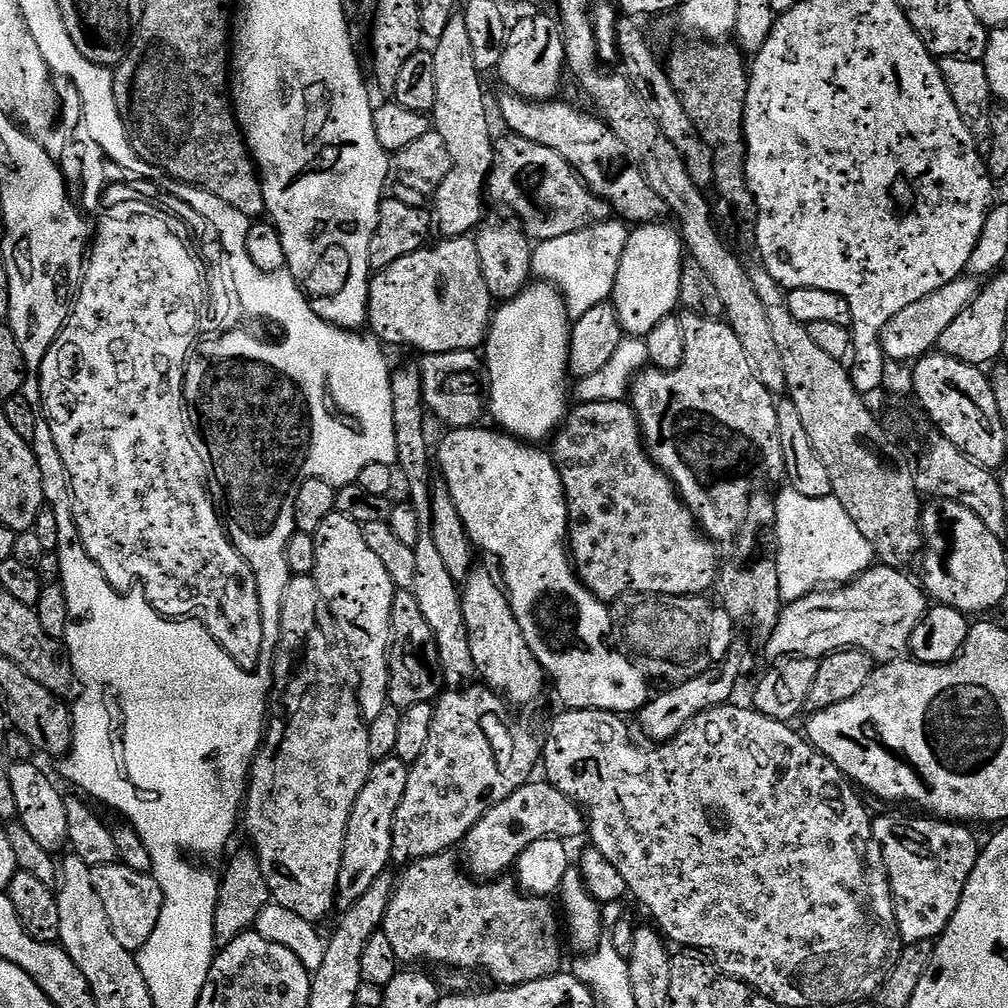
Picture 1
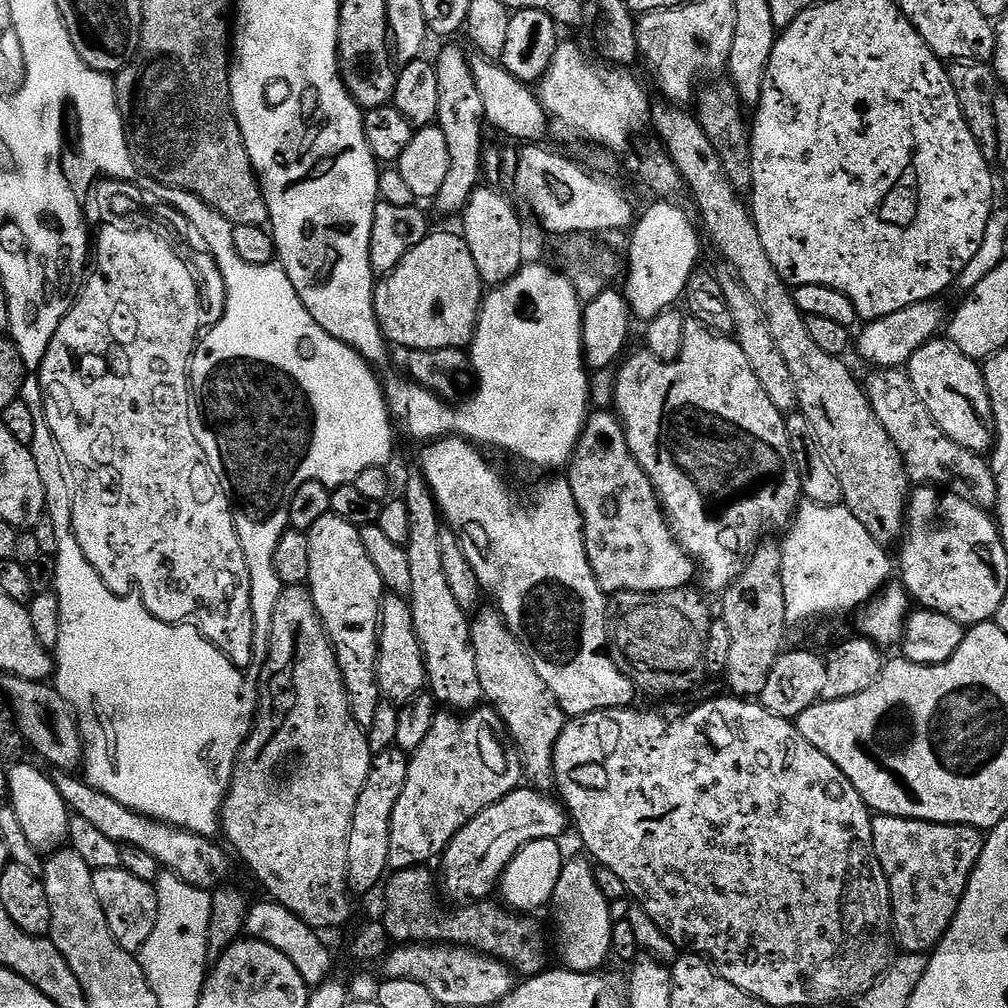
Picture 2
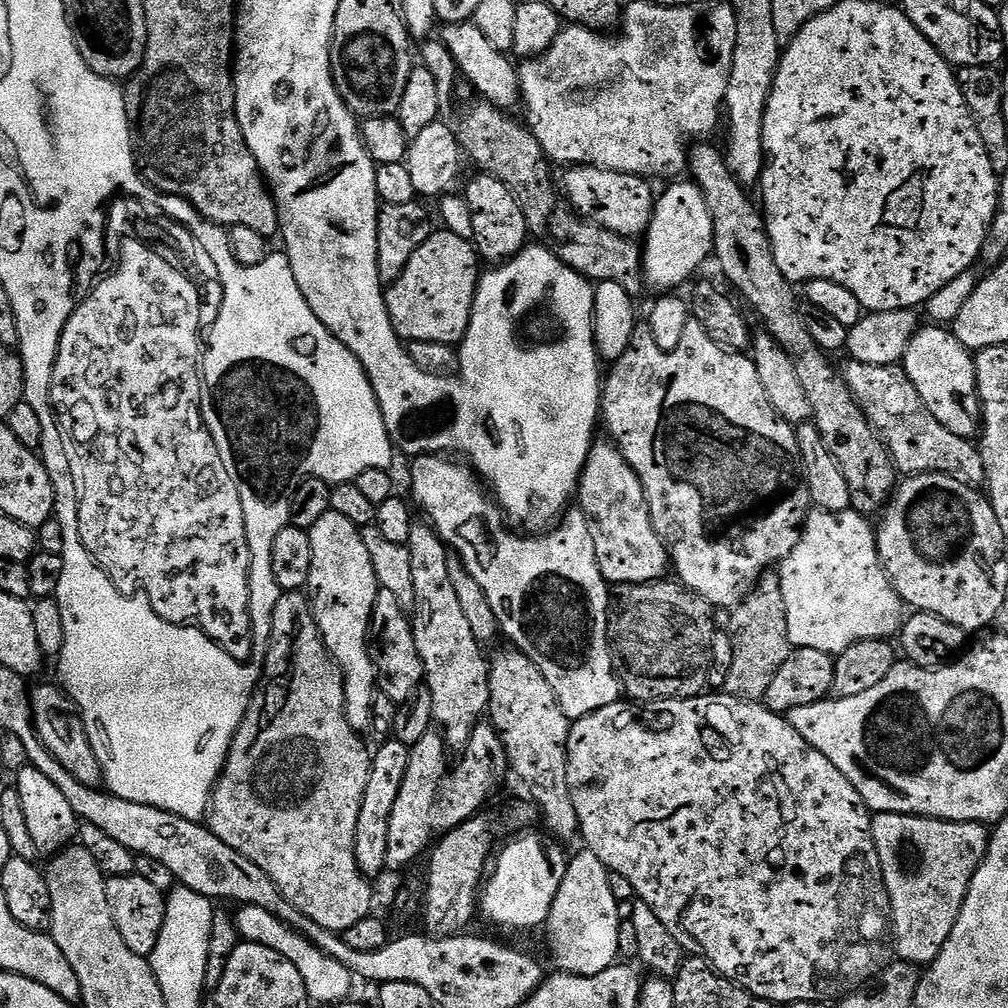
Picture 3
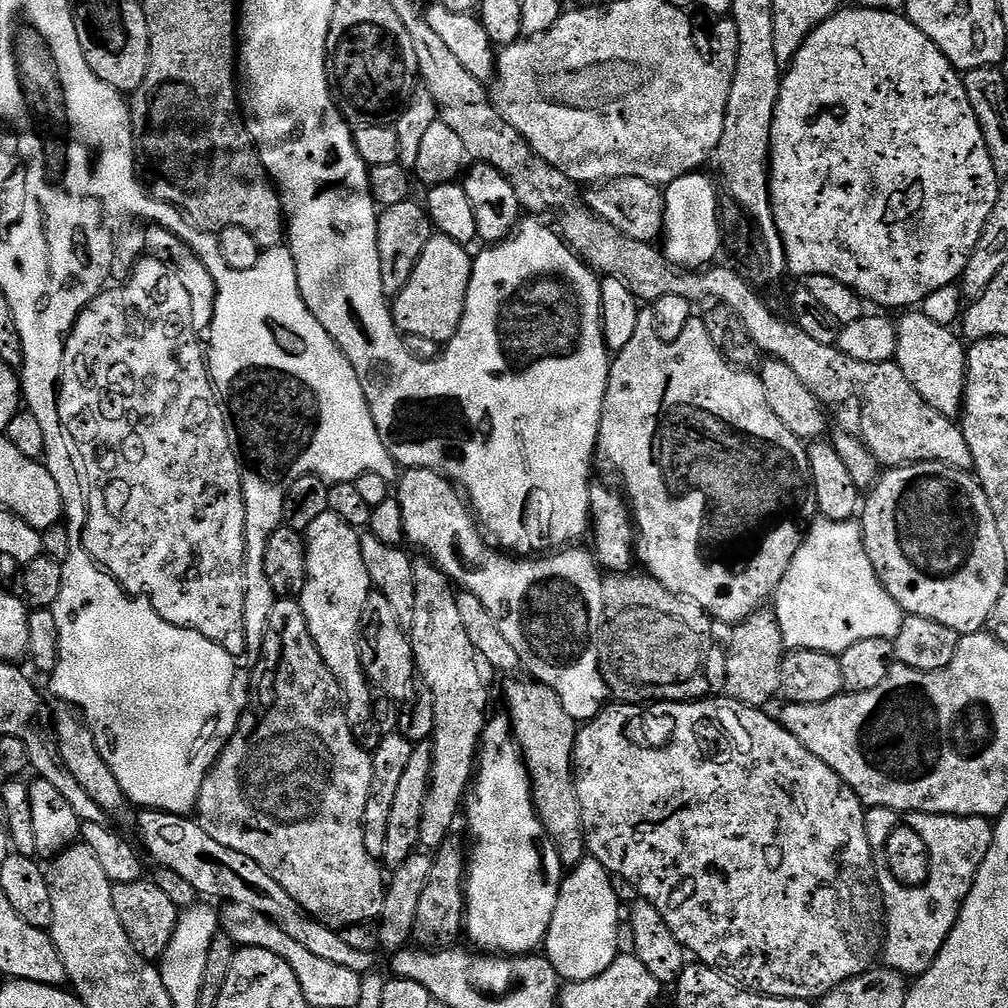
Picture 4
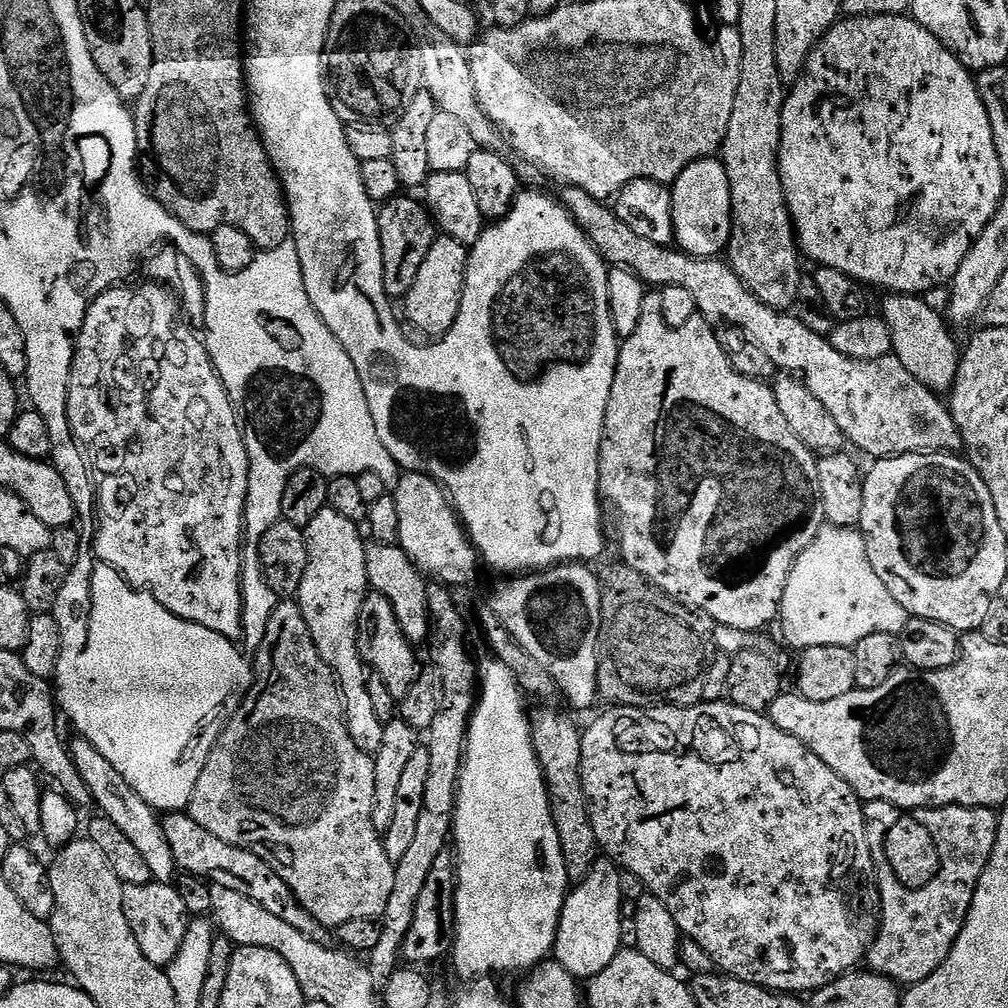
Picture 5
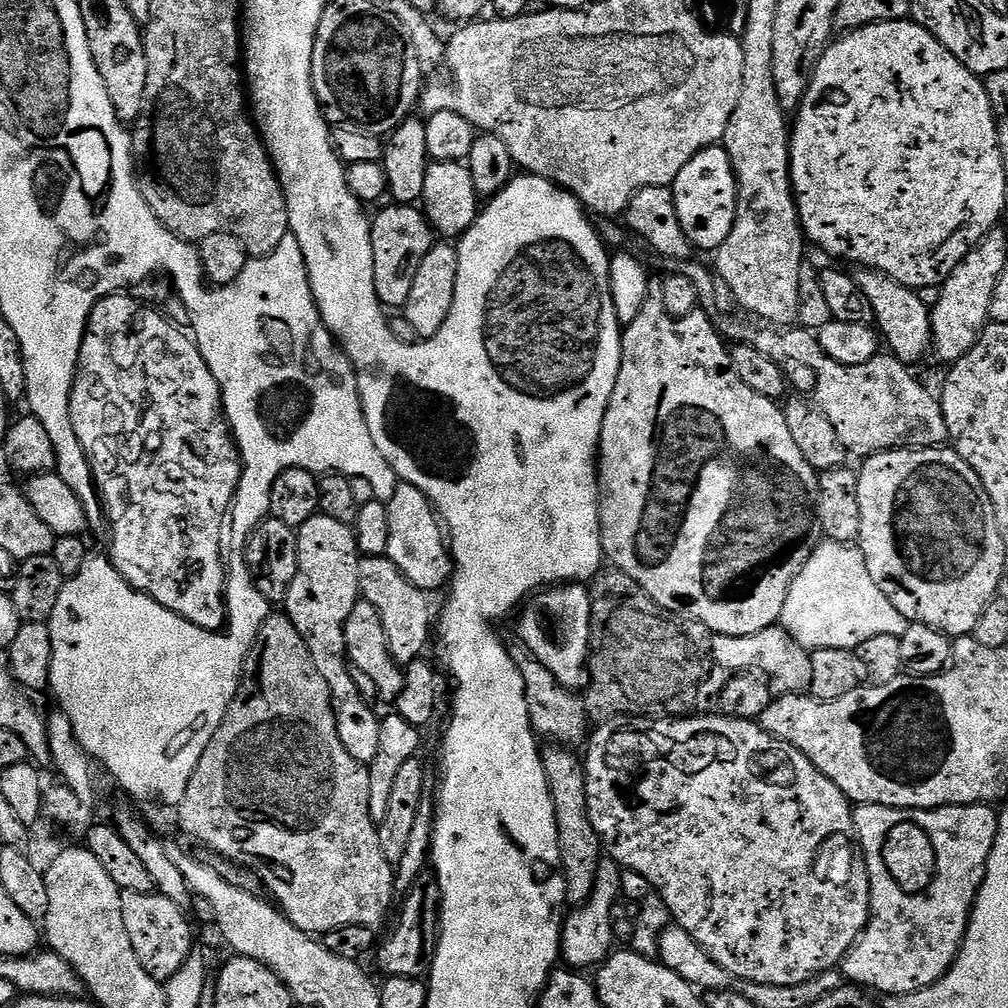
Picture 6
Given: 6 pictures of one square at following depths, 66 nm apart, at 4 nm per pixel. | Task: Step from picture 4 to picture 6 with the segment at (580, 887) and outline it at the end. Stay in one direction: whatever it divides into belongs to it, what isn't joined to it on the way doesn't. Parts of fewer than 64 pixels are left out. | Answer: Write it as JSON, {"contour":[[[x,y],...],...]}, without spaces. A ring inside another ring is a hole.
{"contour":[[[607,856],[601,857],[594,890],[588,900],[575,907],[563,921],[561,929],[561,957],[573,969],[597,967],[606,960],[612,947],[612,910],[620,898],[621,867]]]}

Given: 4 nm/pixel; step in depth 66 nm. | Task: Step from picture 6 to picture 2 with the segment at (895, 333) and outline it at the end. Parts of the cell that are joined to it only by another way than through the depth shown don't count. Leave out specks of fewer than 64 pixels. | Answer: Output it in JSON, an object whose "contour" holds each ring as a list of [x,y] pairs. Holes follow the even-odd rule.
{"contour":[[[933,338],[908,360],[906,371],[914,386],[914,394],[922,398],[922,406],[930,410],[930,418],[958,446],[971,452],[991,453],[996,446],[996,423],[992,417],[990,394],[984,385],[984,370],[977,361],[966,358],[946,338]]]}

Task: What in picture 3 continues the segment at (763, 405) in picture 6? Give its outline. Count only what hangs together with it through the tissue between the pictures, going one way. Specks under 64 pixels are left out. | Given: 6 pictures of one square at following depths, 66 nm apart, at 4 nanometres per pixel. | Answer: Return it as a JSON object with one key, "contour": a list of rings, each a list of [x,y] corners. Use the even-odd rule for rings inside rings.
{"contour":[[[691,318],[686,322],[682,342],[678,342],[678,346],[669,352],[664,352],[658,346],[658,342],[654,342],[654,334],[650,334],[647,326],[637,326],[630,338],[630,346],[626,346],[626,354],[611,361],[609,368],[612,369],[609,372],[607,369],[602,380],[600,398],[602,424],[603,427],[604,424],[608,427],[607,435],[624,455],[626,462],[630,462],[630,466],[642,482],[654,530],[660,536],[660,541],[668,548],[671,567],[680,575],[679,583],[688,591],[695,592],[703,600],[708,601],[713,609],[735,608],[737,604],[743,602],[752,585],[765,572],[775,569],[798,546],[801,529],[814,508],[808,489],[808,479],[804,476],[804,463],[798,450],[795,427],[787,424],[776,413],[774,406],[770,406],[770,398],[766,398],[766,390],[762,390],[762,381],[758,378],[758,370],[752,359],[739,351],[723,348],[721,344],[714,342],[714,338],[706,334],[704,327]]]}

